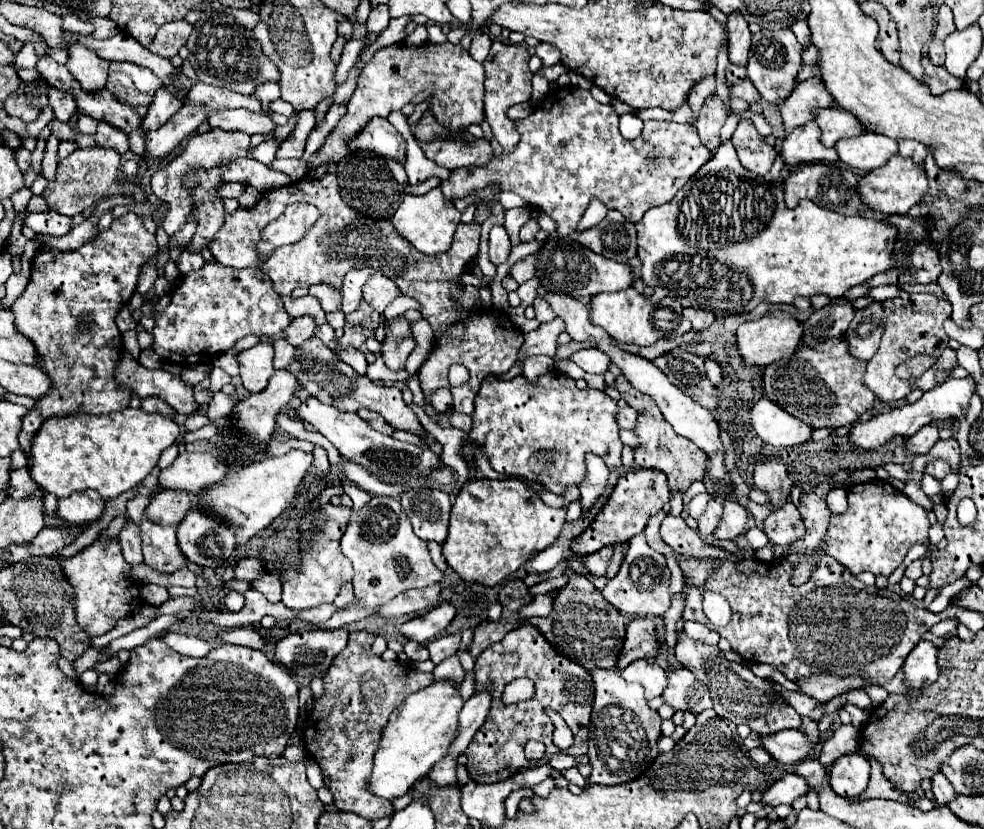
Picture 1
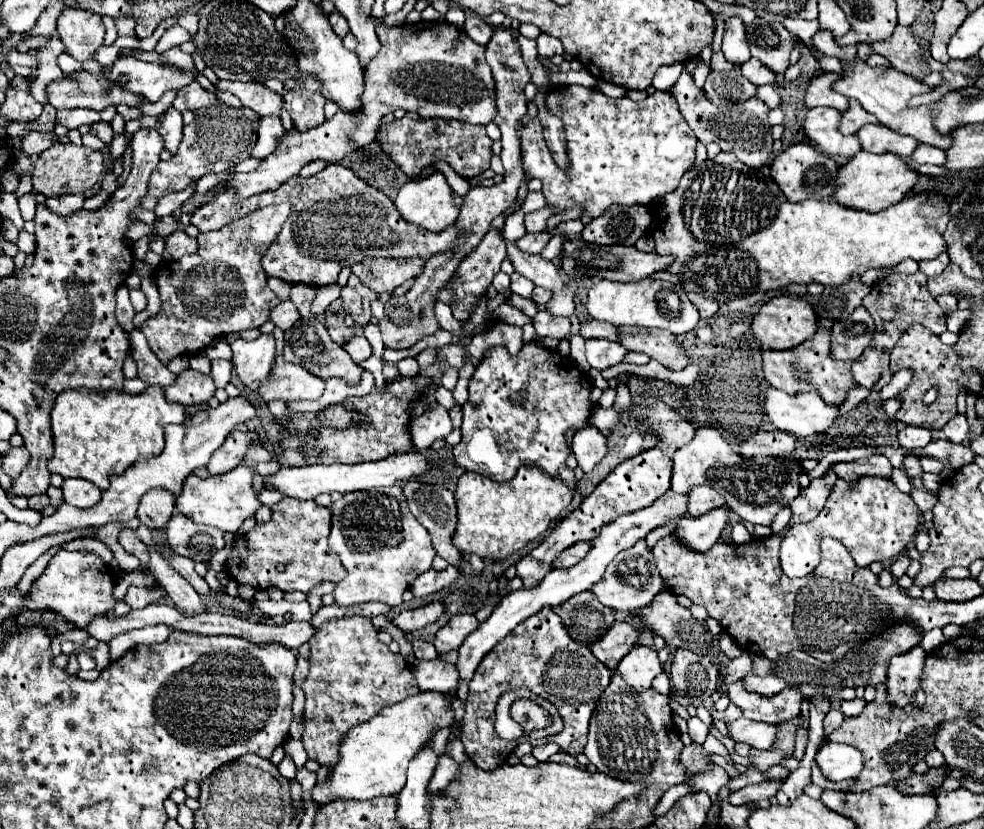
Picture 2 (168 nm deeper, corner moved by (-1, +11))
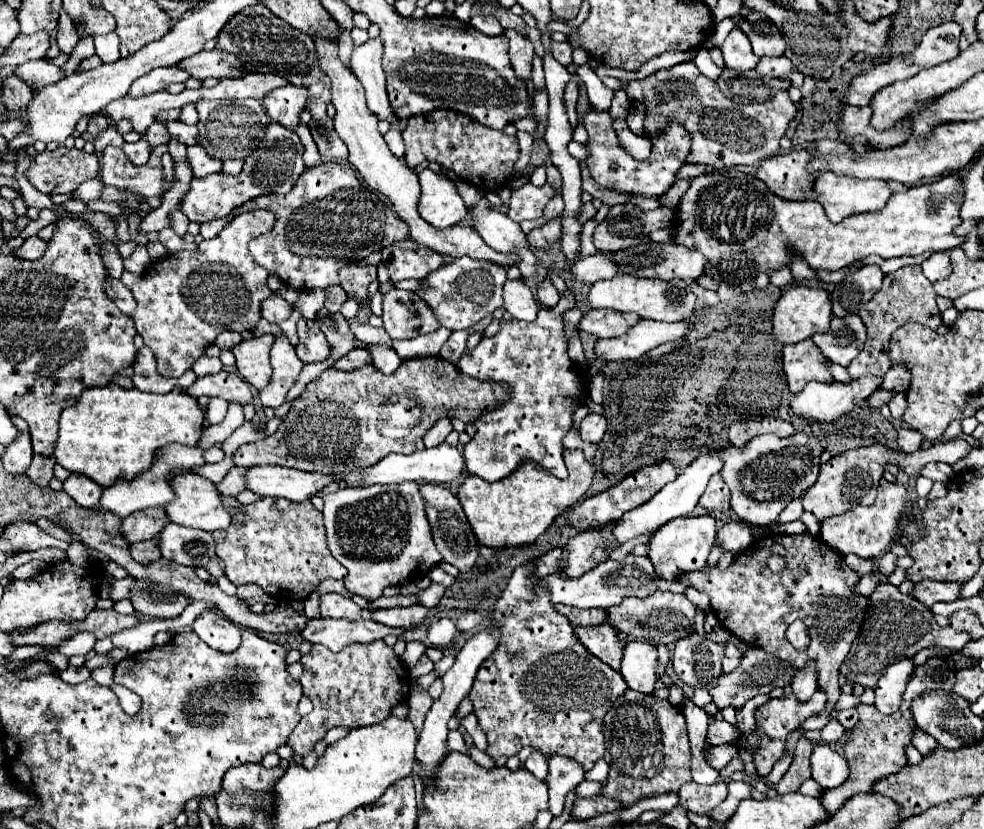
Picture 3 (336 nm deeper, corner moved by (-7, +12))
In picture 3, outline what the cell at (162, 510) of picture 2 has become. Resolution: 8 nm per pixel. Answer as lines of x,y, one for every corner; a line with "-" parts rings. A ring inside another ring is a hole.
151,507
147,511
135,511
135,515
129,515
123,519
121,533
127,543
137,541
149,541
167,525
167,517
163,507

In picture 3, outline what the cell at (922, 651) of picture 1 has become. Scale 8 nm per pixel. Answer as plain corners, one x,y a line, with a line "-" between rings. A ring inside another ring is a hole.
899,659
899,663
893,663
887,667
887,671
879,677
875,691
875,707
883,715
891,715
901,705
901,695
909,681
909,671
913,671
915,663
911,659

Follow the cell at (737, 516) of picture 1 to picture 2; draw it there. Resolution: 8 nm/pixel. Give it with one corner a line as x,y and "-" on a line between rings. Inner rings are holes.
721,506
699,518
685,516
675,528
675,534
681,538
685,546
699,552
707,552
719,540
727,524
729,524
729,506

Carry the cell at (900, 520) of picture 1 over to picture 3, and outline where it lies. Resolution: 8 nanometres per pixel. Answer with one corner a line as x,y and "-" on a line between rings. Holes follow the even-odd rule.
881,479
879,489
877,489
877,499
871,507
853,507
851,511
847,511
843,515
823,521
821,537
831,549
839,551
843,557
849,553
855,553
863,559
879,559
895,543
899,521
909,509
911,509
911,501
909,501
909,493
907,493
905,485
889,483
889,481

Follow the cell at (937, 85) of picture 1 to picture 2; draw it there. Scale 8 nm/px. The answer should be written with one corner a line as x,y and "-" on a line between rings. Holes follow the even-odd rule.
897,26
893,36
885,42
875,42
873,50
883,54
895,68
923,80
929,74
929,66
923,60
923,48
915,42
915,36
909,28

